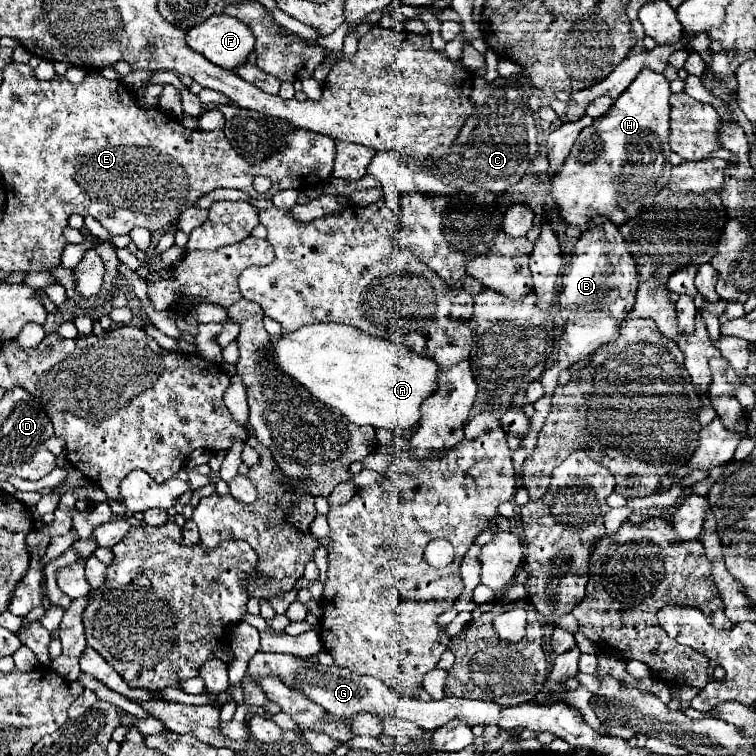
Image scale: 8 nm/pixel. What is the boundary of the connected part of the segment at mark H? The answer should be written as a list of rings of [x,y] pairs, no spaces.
[[[642,71],[632,85],[616,99],[612,105],[612,111],[604,115],[604,119],[596,119],[594,125],[586,127],[570,155],[566,157],[562,169],[558,169],[552,175],[552,199],[564,217],[566,223],[578,227],[580,231],[588,229],[588,221],[594,215],[606,215],[612,219],[612,223],[622,225],[628,219],[636,217],[640,209],[648,203],[654,201],[656,193],[662,191],[670,179],[670,145],[668,145],[668,135],[670,135],[670,83],[664,75],[656,75],[654,71]]]

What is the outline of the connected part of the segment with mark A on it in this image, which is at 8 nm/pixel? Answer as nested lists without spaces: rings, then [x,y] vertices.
[[[316,323],[274,339],[272,359],[278,369],[308,387],[328,407],[344,413],[354,425],[406,431],[420,423],[420,407],[436,391],[438,365],[394,341],[368,337],[354,327]]]

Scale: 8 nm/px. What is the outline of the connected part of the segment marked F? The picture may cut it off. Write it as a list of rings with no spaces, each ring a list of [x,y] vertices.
[[[212,15],[186,33],[186,43],[208,61],[236,69],[254,51],[254,35],[246,23],[230,15]]]

